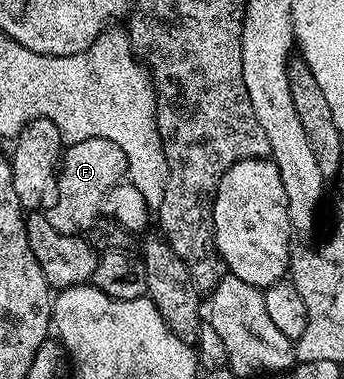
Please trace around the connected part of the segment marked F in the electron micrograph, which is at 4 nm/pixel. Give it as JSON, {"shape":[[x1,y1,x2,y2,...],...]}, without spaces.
{"shape":[[83,139,66,144,57,174,57,191,47,209,51,227,72,237,88,234,89,228,102,216,107,191,111,191,126,173,123,151,119,151,119,146,111,143,111,139]]}

